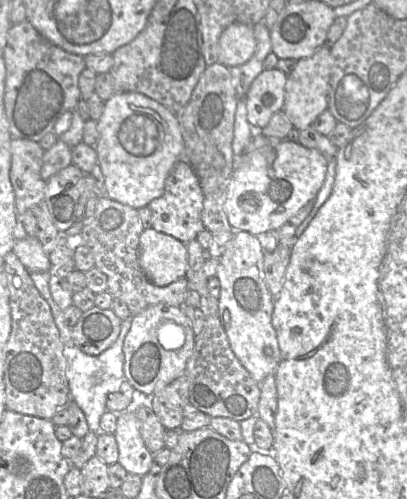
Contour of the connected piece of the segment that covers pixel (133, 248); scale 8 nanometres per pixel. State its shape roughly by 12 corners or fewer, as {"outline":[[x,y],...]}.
{"outline":[[98,197],[75,245],[134,317],[186,305],[188,280],[154,285],[139,264],[138,209]]}

